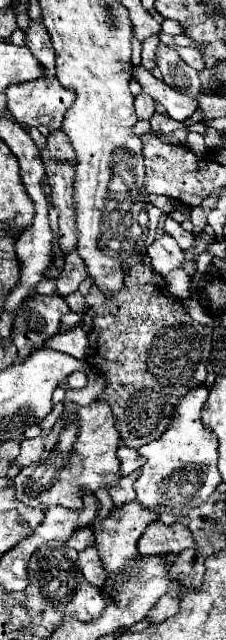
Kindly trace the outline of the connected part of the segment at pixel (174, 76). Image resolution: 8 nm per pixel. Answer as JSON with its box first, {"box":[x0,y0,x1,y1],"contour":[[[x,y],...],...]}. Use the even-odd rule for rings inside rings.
{"box":[156,43,200,97],"contour":[[[158,43],[158,47],[156,47],[156,65],[164,75],[164,83],[168,83],[170,87],[174,87],[176,91],[180,91],[184,95],[192,95],[192,97],[200,95],[198,71],[188,67],[180,59],[176,49],[172,49],[164,43]]]}

